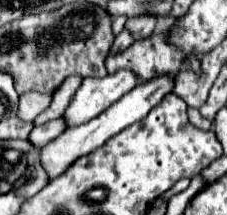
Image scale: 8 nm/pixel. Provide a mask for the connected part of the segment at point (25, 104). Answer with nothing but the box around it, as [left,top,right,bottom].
[17,93,51,121]

